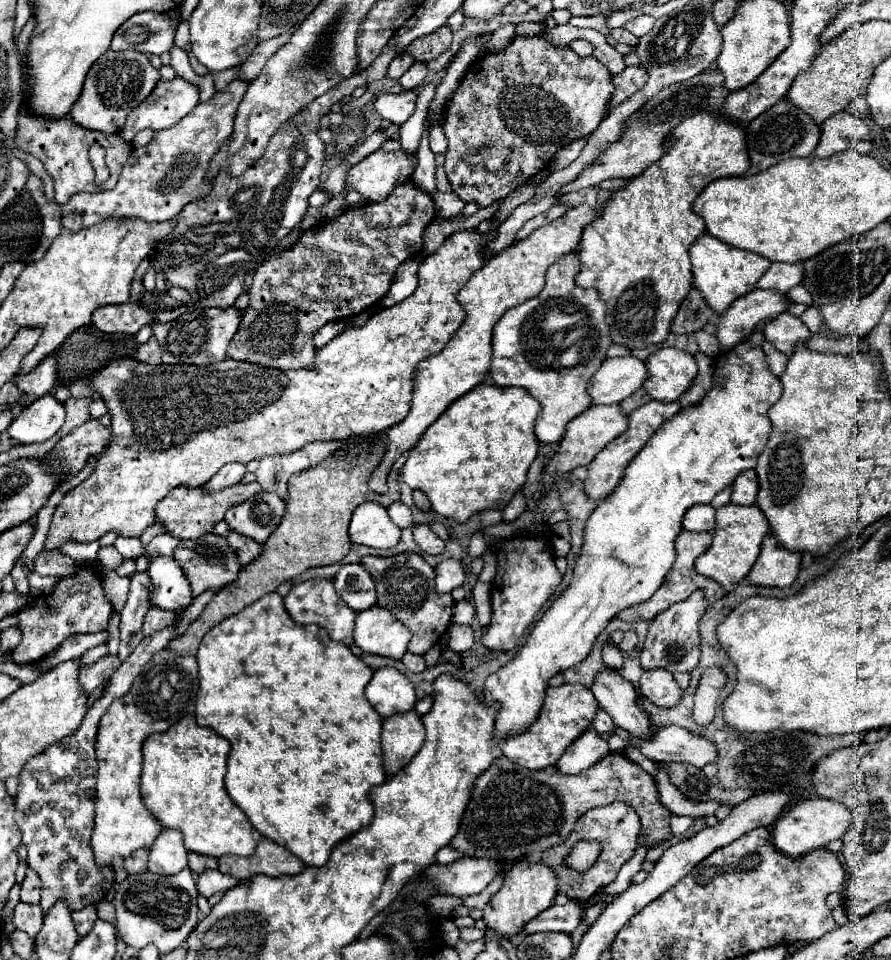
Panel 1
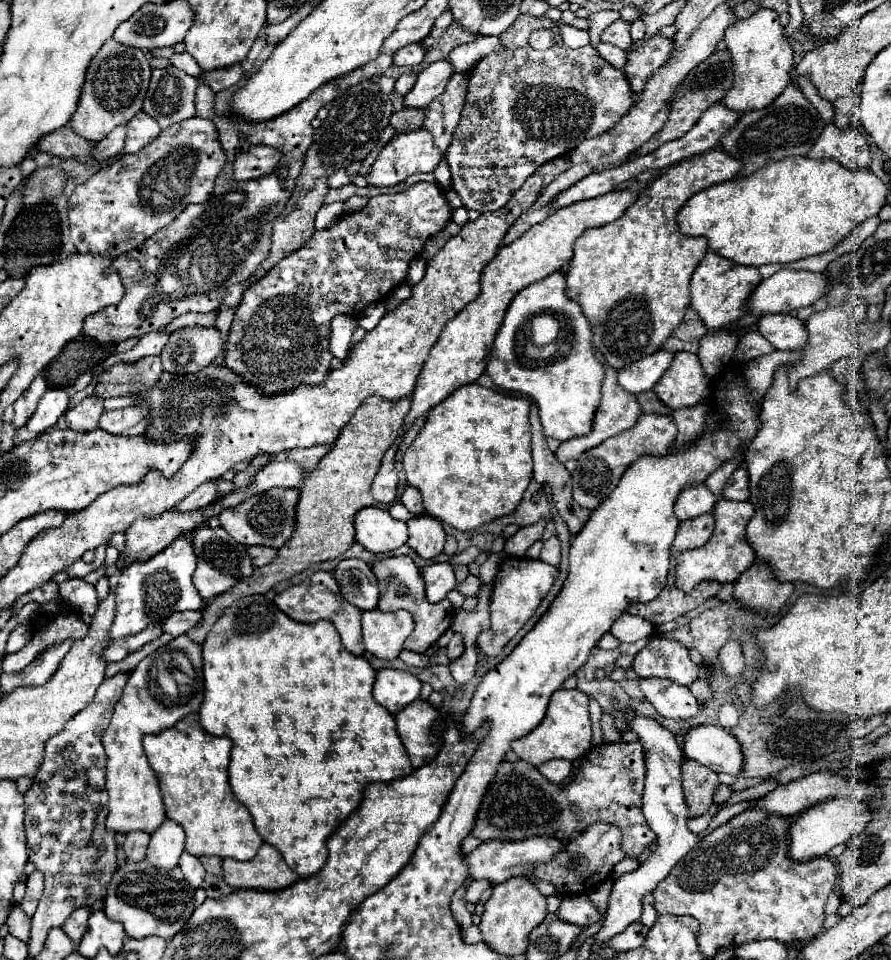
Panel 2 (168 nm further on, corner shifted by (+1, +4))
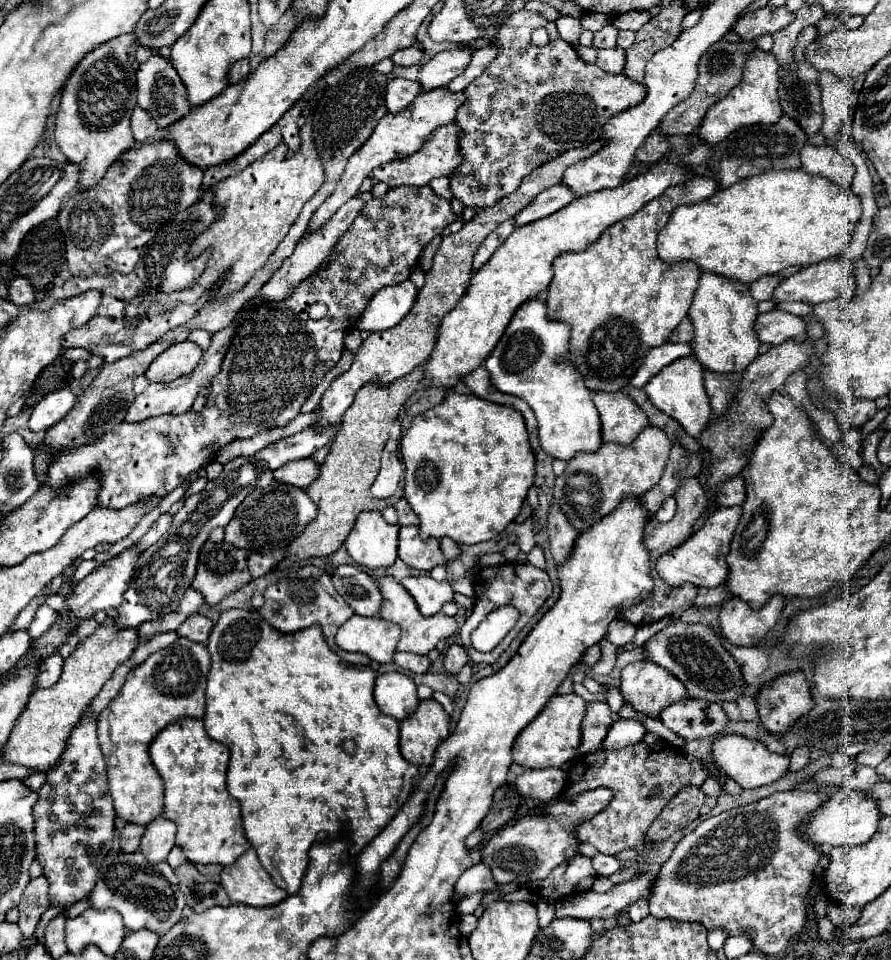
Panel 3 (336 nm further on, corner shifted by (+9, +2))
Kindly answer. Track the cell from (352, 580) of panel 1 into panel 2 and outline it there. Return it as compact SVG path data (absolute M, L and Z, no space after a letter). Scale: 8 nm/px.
M350 558L350 560L342 560L336 570L334 570L334 578L338 580L340 584L340 592L342 596L354 604L356 608L360 610L374 610L378 606L378 580L376 576L372 574L372 570L368 568L366 562L362 560L356 560L356 558Z

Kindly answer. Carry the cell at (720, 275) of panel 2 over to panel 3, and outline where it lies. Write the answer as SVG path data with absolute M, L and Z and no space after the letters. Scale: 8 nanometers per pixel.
M714 272L700 274L698 290L694 292L688 318L694 324L694 356L706 370L732 374L744 370L756 358L760 348L760 340L752 328L758 316L756 306L758 300L752 298L750 286Z

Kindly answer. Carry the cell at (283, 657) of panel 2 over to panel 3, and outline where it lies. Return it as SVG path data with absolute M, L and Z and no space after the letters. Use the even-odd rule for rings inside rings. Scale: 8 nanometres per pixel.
M230 608L230 610L220 614L218 622L214 624L214 630L210 632L206 648L208 648L210 660L212 660L210 662L210 672L208 672L208 686L206 686L206 714L202 718L204 726L206 726L206 732L208 732L208 736L212 740L222 742L230 750L226 786L228 786L228 792L240 802L246 838L250 840L252 848L258 852L258 858L260 858L262 866L270 872L274 882L280 888L284 888L288 894L296 894L300 884L302 884L304 872L308 868L308 850L310 850L310 846L314 842L334 840L342 832L342 828L346 824L348 824L350 840L356 844L356 848L368 846L382 832L382 828L390 824L390 820L398 814L398 810L402 810L402 806L410 798L410 794L414 790L412 780L414 780L418 768L414 764L410 764L408 760L404 760L402 754L400 754L400 748L398 748L398 734L400 734L398 732L398 720L382 714L378 710L374 698L372 698L376 672L372 668L368 668L368 666L350 666L350 664L342 662L342 658L338 658L338 654L334 654L330 650L330 646L326 644L326 638L322 634L320 626L310 626L310 628L298 630L294 634L280 634L266 620L262 620L262 616L258 612ZM344 738L356 740L358 750L354 754L346 754L342 750Z

